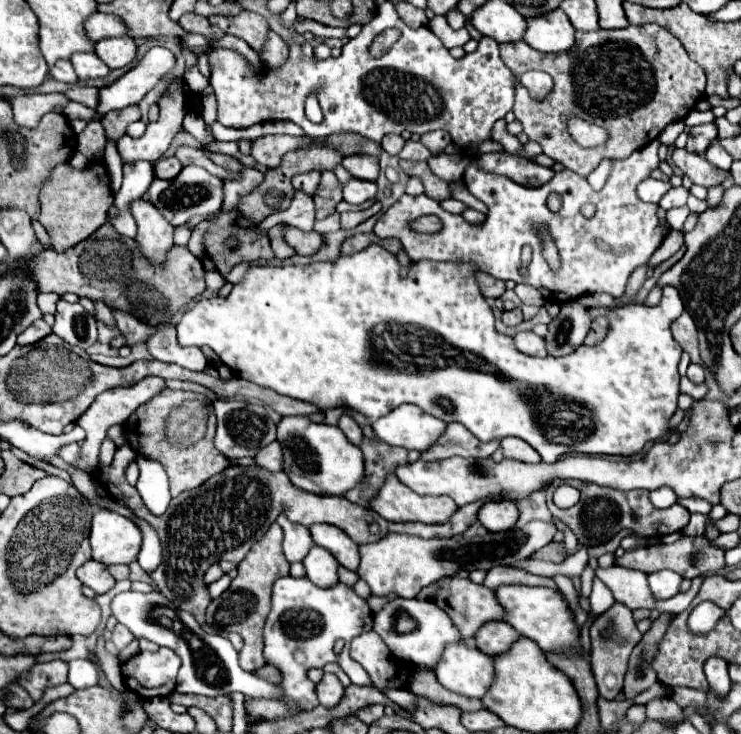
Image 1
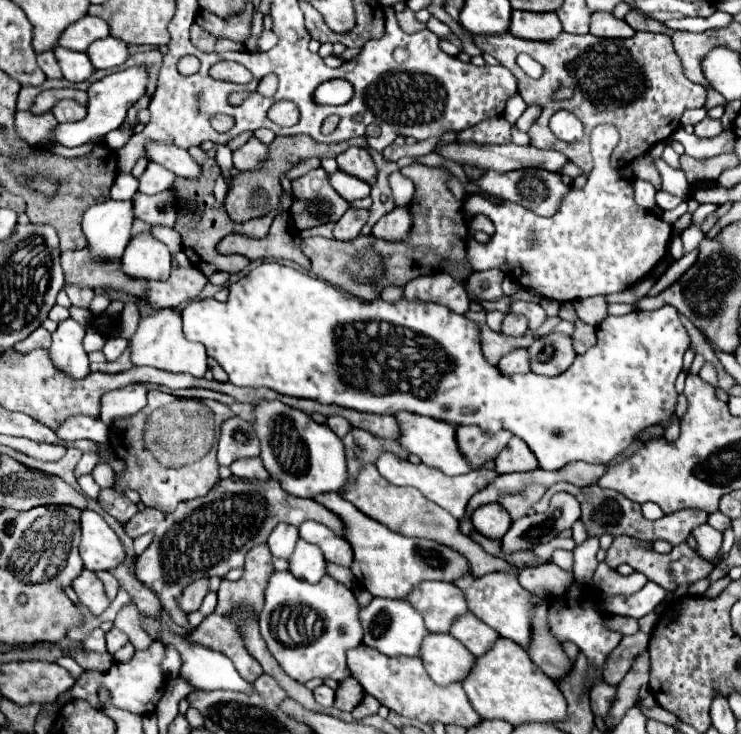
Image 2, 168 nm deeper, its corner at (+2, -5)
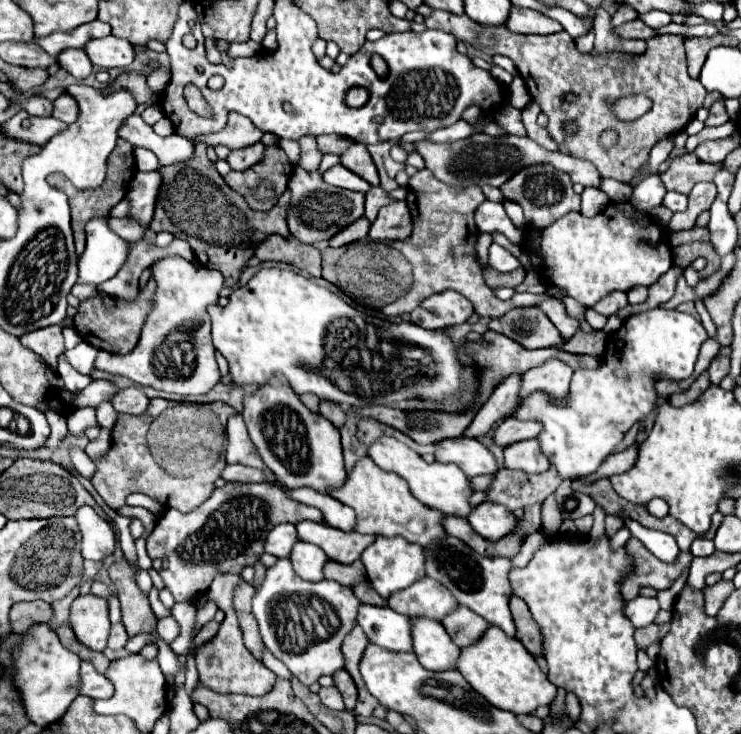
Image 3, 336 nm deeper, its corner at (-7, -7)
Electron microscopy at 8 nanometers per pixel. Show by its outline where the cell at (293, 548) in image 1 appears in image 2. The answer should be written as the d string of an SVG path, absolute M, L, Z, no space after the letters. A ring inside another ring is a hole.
M278 524L268 538L268 546L276 558L288 560L292 556L292 550L296 548L298 538L300 538L298 528L288 526L288 524Z

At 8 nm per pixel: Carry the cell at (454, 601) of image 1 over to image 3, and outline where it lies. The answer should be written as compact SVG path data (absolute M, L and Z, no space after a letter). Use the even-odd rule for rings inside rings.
M425 576L423 580L413 582L409 588L403 588L403 590L395 592L393 596L389 596L389 608L399 614L405 614L405 616L425 616L431 620L441 620L443 616L447 616L449 612L453 612L457 608L457 600L443 584Z

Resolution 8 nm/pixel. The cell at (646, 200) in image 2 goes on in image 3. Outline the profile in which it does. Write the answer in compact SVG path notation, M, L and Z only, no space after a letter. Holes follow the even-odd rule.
M651 174L643 178L637 186L633 186L633 196L631 204L643 212L651 212L653 208L661 206L661 200L665 196L665 186L661 184L659 174Z

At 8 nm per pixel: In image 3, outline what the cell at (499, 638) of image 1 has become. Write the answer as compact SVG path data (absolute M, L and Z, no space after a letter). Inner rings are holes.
M465 606L455 608L449 616L445 616L445 620L441 620L441 624L445 626L447 634L459 648L473 644L489 628L489 622L481 620L481 616L477 616L475 612L469 612L469 608Z

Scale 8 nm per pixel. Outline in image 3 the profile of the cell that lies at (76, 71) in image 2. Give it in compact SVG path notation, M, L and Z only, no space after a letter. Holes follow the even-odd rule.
M67 48L57 56L57 62L61 68L65 68L69 74L73 74L77 80L87 78L93 72L93 64L85 50L79 48Z

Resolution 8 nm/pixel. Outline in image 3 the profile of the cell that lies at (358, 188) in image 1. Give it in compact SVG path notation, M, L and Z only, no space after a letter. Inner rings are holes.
M335 164L333 168L329 168L325 174L323 174L323 180L331 186L337 186L337 188L347 188L347 190L359 190L359 192L369 192L371 186L359 178L357 174L353 174L351 170L347 170L343 164Z

